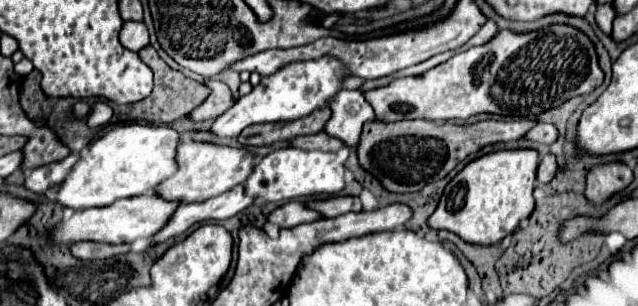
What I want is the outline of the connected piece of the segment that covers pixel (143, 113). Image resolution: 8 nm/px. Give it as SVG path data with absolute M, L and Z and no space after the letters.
M147 46L138 53L141 60L153 70L154 88L149 98L135 102L135 104L127 104L127 106L119 106L119 104L111 104L113 106L113 122L129 122L129 120L145 120L145 122L173 122L177 118L183 118L187 112L191 112L193 108L197 108L205 96L203 96L203 84L195 82L187 76L183 76L177 70L171 70L158 55L153 46Z

